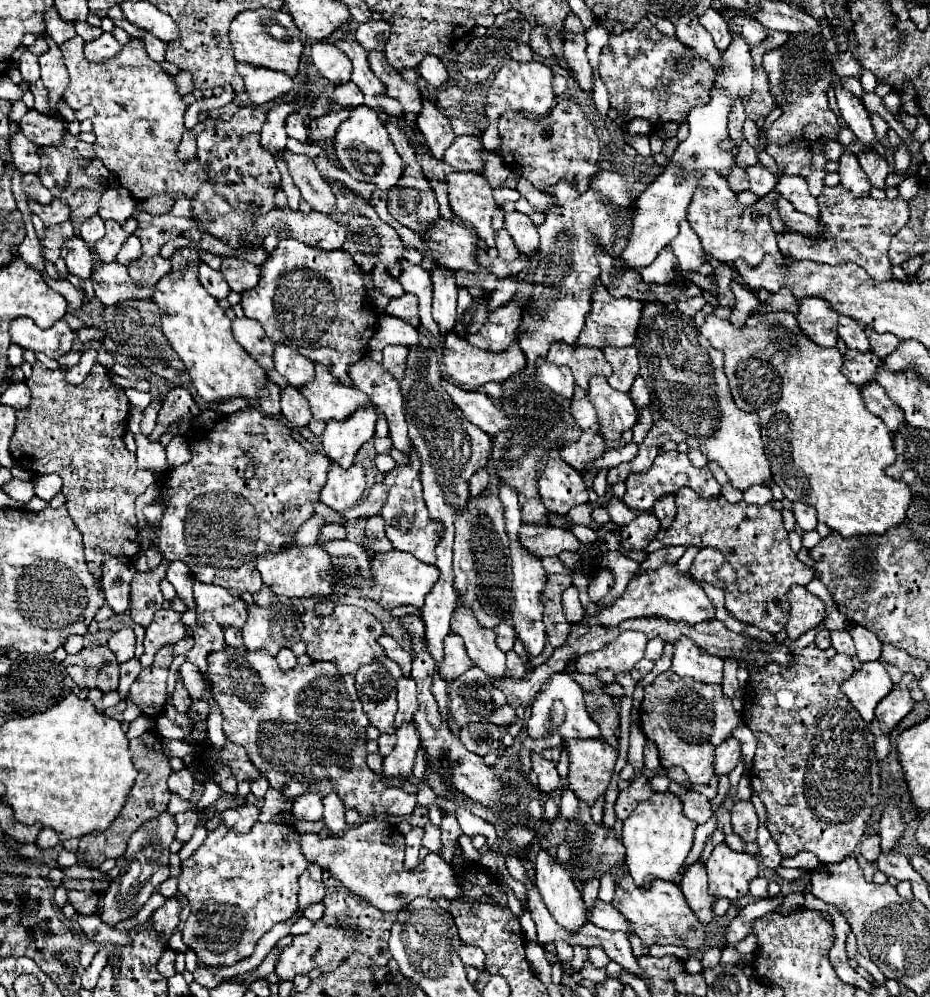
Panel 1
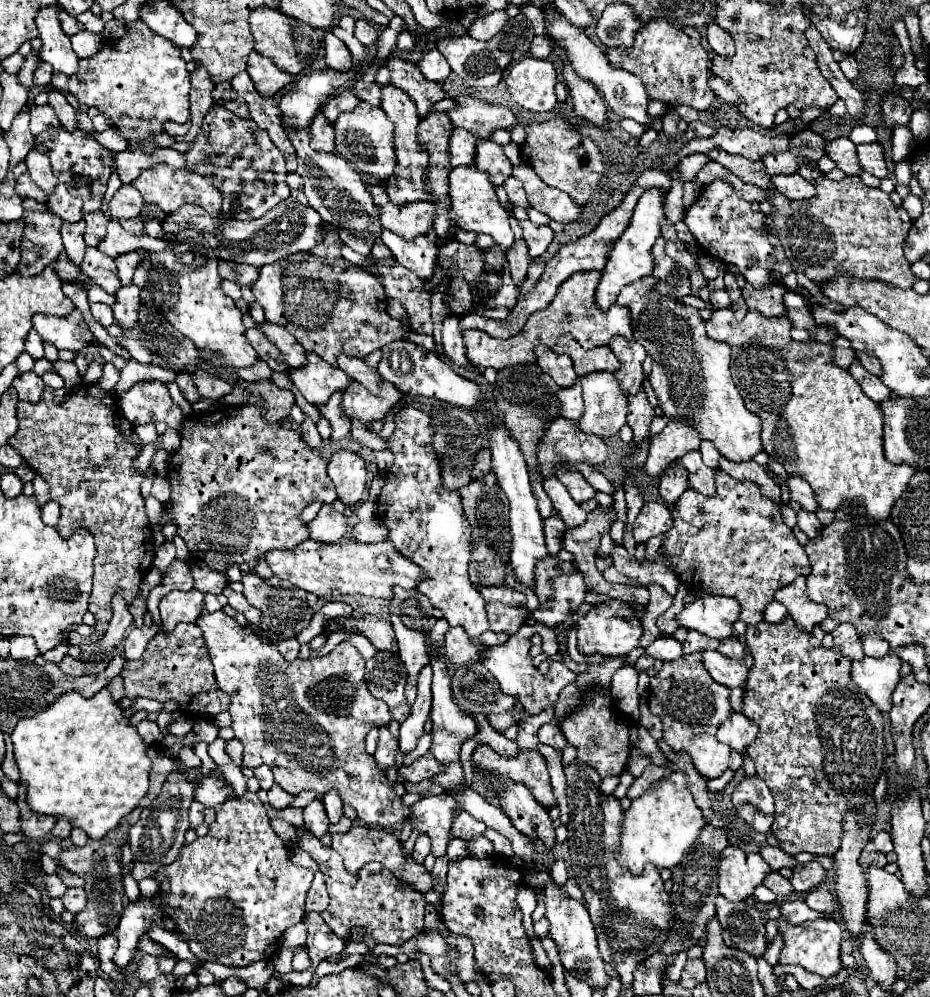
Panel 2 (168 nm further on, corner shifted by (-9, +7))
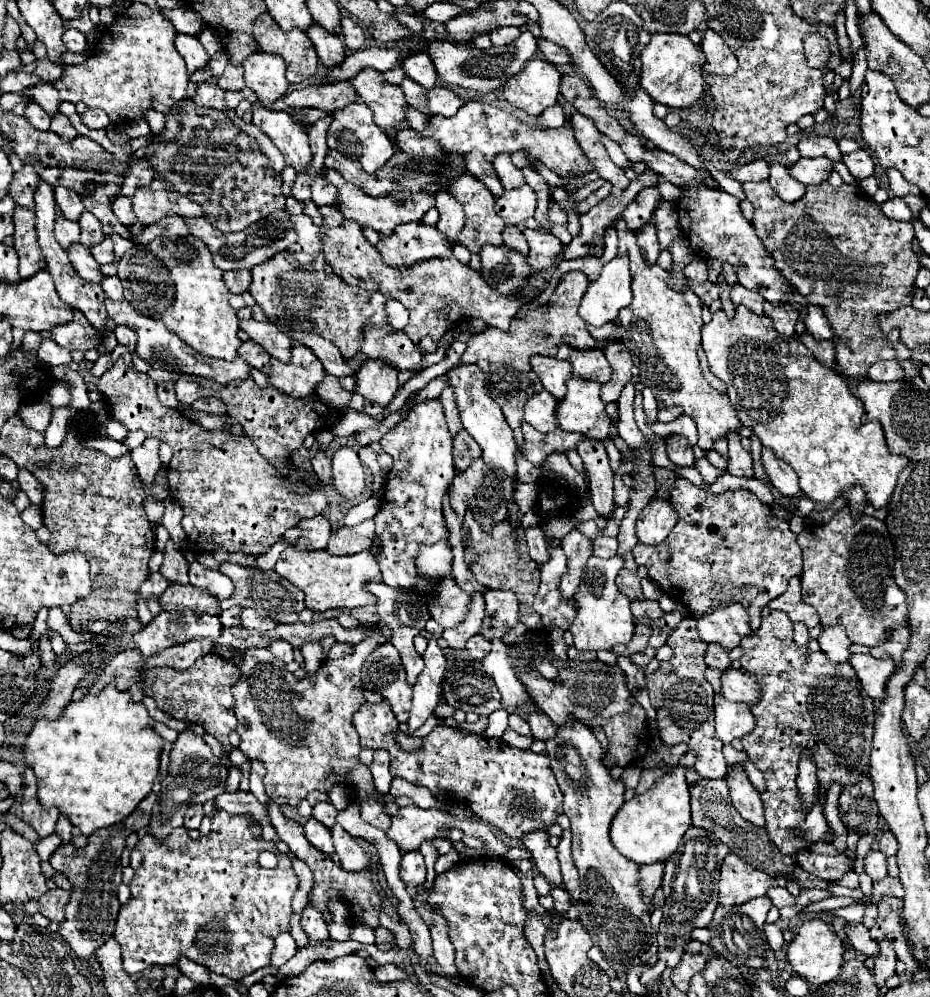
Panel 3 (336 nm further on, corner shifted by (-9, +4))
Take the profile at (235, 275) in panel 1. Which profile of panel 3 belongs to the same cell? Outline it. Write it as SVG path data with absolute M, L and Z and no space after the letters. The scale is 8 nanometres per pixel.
M229 271L229 273L223 273L223 281L231 293L245 293L251 285L251 273L249 271Z

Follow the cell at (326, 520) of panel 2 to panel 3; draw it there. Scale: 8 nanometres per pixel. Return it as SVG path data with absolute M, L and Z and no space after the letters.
M317 515L311 519L301 519L297 527L301 529L301 539L297 543L297 549L317 551L317 549L327 547L327 541L331 537L331 525L323 515Z

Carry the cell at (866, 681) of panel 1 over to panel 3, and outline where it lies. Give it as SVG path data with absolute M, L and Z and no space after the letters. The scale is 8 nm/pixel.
M869 653L865 655L851 655L849 663L857 671L857 677L873 701L881 701L885 693L885 683L895 671L895 663L891 657L875 659Z

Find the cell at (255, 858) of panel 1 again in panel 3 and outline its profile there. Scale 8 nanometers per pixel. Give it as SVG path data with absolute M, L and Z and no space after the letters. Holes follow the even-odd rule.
M217 811L211 819L211 833L209 835L203 835L199 837L197 841L189 839L187 835L187 829L185 827L179 827L175 829L167 841L159 841L151 835L145 835L139 839L137 843L137 849L141 851L143 855L143 863L141 867L135 871L135 877L133 881L129 883L129 889L131 889L131 899L127 905L121 905L119 909L119 915L117 915L117 923L115 923L115 941L121 945L121 951L123 951L123 969L127 973L137 973L137 971L145 971L145 969L151 969L153 965L175 965L179 957L187 957L199 965L205 965L207 969L211 969L213 973L219 973L219 975L227 975L231 979L241 979L261 967L267 967L269 965L269 957L271 957L271 949L273 949L273 939L279 935L279 933L285 933L289 929L289 919L291 919L291 899L293 899L293 893L297 891L297 885L299 885L299 879L297 875L293 873L291 869L291 857L289 855L283 855L279 853L279 849L275 847L273 841L263 841L263 839L255 839L251 835L251 827L247 823L247 817L245 815L227 815L225 811ZM261 851L273 851L279 859L277 867L275 869L263 869L259 863L257 863L257 857Z

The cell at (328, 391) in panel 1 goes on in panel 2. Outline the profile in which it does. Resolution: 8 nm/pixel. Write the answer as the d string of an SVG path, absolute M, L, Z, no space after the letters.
M307 352L307 364L297 370L289 370L289 376L295 388L305 396L305 400L313 406L323 406L337 390L345 390L351 382L341 368L329 366L323 358L315 356L315 352Z

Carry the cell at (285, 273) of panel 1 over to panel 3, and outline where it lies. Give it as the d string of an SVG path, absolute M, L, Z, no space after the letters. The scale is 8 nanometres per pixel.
M307 215L291 217L291 221L295 223L297 241L289 247L289 251L273 255L267 263L251 269L251 295L265 311L267 319L275 323L277 317L297 317L285 319L293 331L311 331L321 335L335 343L345 359L361 351L361 327L375 325L385 331L393 331L385 319L385 297L377 291L345 285L331 271L321 253L321 241L317 235L319 227L313 225Z

